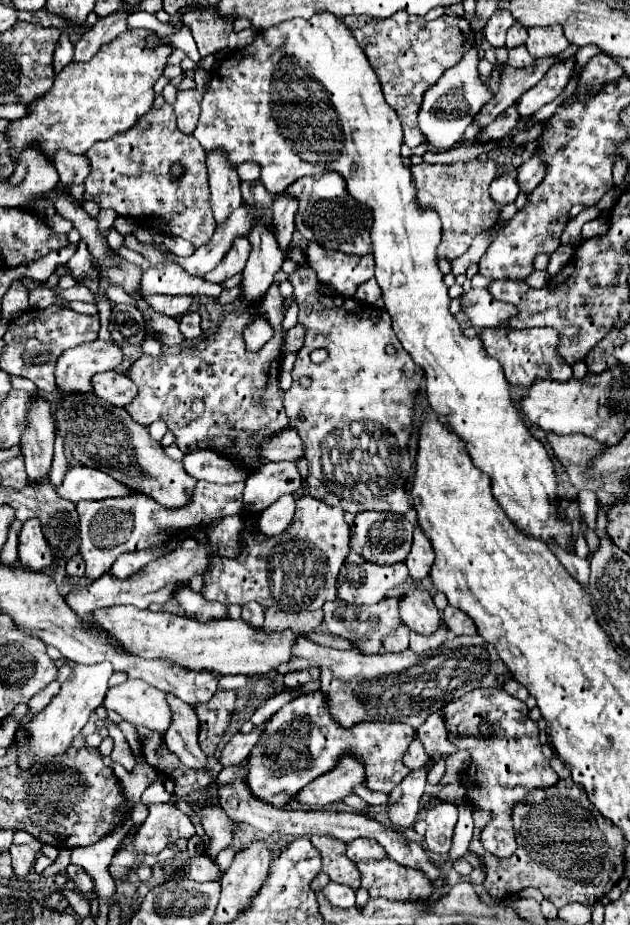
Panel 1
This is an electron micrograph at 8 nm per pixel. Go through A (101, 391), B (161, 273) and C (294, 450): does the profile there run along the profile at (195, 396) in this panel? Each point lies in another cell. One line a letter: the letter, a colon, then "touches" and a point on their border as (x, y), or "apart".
A: touches (134, 384)
B: apart
C: touches (269, 440)

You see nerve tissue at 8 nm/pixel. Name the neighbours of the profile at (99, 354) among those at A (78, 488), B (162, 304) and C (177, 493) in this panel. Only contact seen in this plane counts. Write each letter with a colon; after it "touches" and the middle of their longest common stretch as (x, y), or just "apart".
A: apart
B: apart
C: touches (74, 393)

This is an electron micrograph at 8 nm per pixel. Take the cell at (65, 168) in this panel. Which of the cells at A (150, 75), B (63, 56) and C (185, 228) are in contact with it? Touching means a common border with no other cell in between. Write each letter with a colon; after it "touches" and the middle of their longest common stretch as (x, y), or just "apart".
A: touches (68, 150)
B: apart
C: touches (89, 166)

